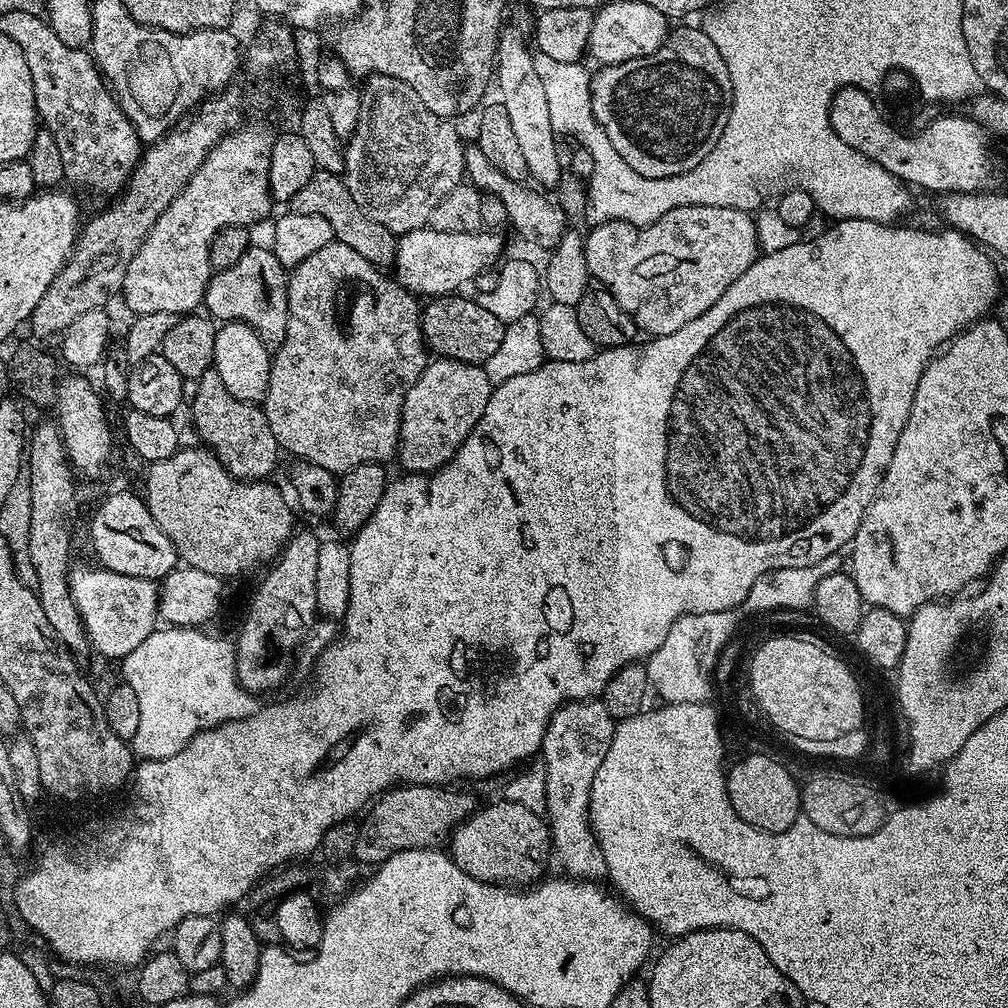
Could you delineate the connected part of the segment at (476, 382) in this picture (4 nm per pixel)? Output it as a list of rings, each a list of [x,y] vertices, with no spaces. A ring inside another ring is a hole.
[[[443,358],[425,364],[420,377],[409,384],[404,395],[398,449],[398,461],[404,467],[401,469],[408,474],[431,474],[450,463],[458,446],[482,418],[493,387],[479,364]]]

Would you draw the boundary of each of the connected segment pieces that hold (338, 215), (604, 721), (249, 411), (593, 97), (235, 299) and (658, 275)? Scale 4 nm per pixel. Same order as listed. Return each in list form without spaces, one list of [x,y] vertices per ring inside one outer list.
[[[317,170],[310,182],[306,182],[306,186],[302,186],[298,194],[294,194],[290,208],[298,214],[318,214],[318,218],[326,218],[326,222],[330,222],[333,237],[350,246],[350,250],[358,250],[358,254],[362,254],[362,258],[372,264],[391,265],[396,259],[397,237],[390,230],[386,230],[386,226],[374,222],[374,218],[370,218],[360,209],[358,202],[354,202],[347,184],[335,172]]]
[[[603,699],[570,700],[556,711],[546,726],[542,757],[544,774],[544,812],[549,832],[552,833],[552,847],[555,859],[565,868],[567,875],[582,880],[599,881],[606,873],[606,862],[602,858],[602,850],[592,833],[592,823],[588,817],[588,803],[592,793],[594,774],[598,774],[598,766],[602,766],[602,758],[606,758],[606,750],[610,750],[612,735],[616,729],[612,715],[606,710]]]
[[[213,367],[195,379],[197,394],[190,402],[190,423],[200,435],[203,447],[214,453],[220,465],[237,480],[255,482],[271,477],[271,472],[276,468],[278,445],[274,430],[270,430],[270,422],[266,422],[263,407],[259,403],[247,404],[244,400],[234,398]]]
[[[688,26],[677,27],[680,29],[677,32],[675,29],[653,56],[621,64],[605,64],[596,70],[600,72],[593,71],[590,76],[590,106],[598,126],[602,126],[606,138],[610,138],[610,146],[618,150],[626,166],[638,170],[638,174],[646,178],[670,178],[694,170],[694,166],[714,150],[728,116],[732,87],[726,62],[722,62],[718,46],[710,42],[703,27],[684,27]]]
[[[249,246],[246,254],[242,254],[242,258],[234,262],[234,266],[226,266],[226,270],[221,272],[213,271],[212,281],[206,286],[203,307],[207,315],[217,321],[237,320],[250,326],[254,334],[262,338],[262,346],[266,346],[268,353],[274,354],[286,338],[288,272],[284,264],[278,262],[271,247]]]
[[[678,206],[677,208],[672,208],[666,214],[662,214],[662,218],[658,218],[652,224],[641,226],[631,224],[625,220],[607,220],[605,224],[595,225],[591,231],[592,233],[587,233],[584,236],[586,266],[588,267],[589,277],[595,283],[603,284],[604,289],[614,298],[614,302],[618,302],[618,306],[622,306],[622,310],[626,310],[626,314],[630,314],[630,318],[636,324],[637,329],[641,333],[648,332],[644,334],[647,334],[649,337],[674,334],[674,330],[682,330],[682,326],[686,326],[686,322],[694,322],[694,318],[698,318],[698,314],[706,314],[706,310],[710,310],[710,306],[714,306],[714,302],[718,302],[718,298],[722,298],[722,294],[726,294],[728,287],[742,274],[746,274],[749,266],[761,255],[758,234],[756,233],[756,221],[753,213],[743,212],[737,208]]]

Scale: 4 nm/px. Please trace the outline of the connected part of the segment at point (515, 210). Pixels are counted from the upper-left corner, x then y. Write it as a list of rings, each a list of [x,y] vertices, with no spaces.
[[[475,142],[469,143],[464,149],[464,175],[467,183],[480,189],[481,193],[498,198],[498,202],[502,202],[502,206],[506,208],[510,228],[513,228],[526,243],[550,250],[564,237],[570,220],[556,204],[555,199],[548,197],[547,200],[543,191],[535,187],[527,188],[527,183],[514,178],[506,178],[502,170],[497,170],[495,166],[490,166],[490,162],[486,162],[486,154],[482,154],[479,144]]]

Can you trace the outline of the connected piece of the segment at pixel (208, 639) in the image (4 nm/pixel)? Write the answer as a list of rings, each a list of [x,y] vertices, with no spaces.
[[[160,626],[157,627],[154,632],[150,634],[148,638],[143,639],[141,643],[133,651],[130,652],[130,654],[126,654],[126,656],[122,659],[122,666],[124,666],[124,676],[122,676],[123,683],[126,683],[130,686],[130,690],[134,690],[134,695],[138,697],[138,715],[139,715],[139,721],[138,721],[138,731],[134,733],[134,738],[130,742],[130,747],[135,753],[137,757],[141,761],[146,761],[146,760],[165,760],[166,758],[170,758],[174,754],[178,754],[181,752],[185,746],[191,740],[195,738],[195,736],[198,735],[200,732],[205,732],[207,728],[217,728],[219,724],[225,724],[226,722],[230,722],[231,720],[241,720],[242,718],[246,718],[247,716],[253,716],[254,713],[258,710],[258,703],[256,704],[257,697],[253,695],[253,693],[248,692],[241,686],[241,684],[238,682],[238,678],[236,677],[236,645],[233,643],[231,639],[229,640],[223,640],[222,637],[220,636],[211,636],[210,633],[204,632],[208,630],[201,630],[200,628],[173,628],[171,626]]]

